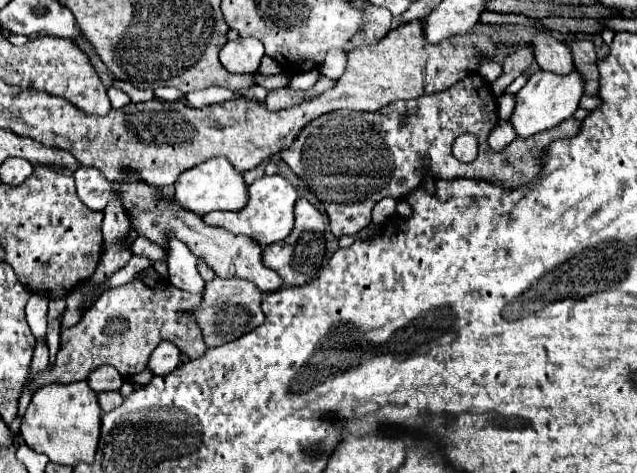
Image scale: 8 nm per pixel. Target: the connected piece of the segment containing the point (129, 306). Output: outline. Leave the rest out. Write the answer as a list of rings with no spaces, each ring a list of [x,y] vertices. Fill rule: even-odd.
[[[139,278],[125,286],[103,292],[83,314],[79,324],[73,328],[61,328],[61,344],[55,364],[35,374],[29,382],[29,390],[35,392],[51,382],[67,384],[87,380],[93,370],[105,364],[117,368],[123,380],[131,380],[135,374],[147,370],[153,350],[163,340],[175,344],[191,360],[201,357],[207,350],[207,344],[199,324],[193,318],[193,312],[199,304],[199,294],[187,294],[163,282],[157,282],[155,288],[147,288]]]

